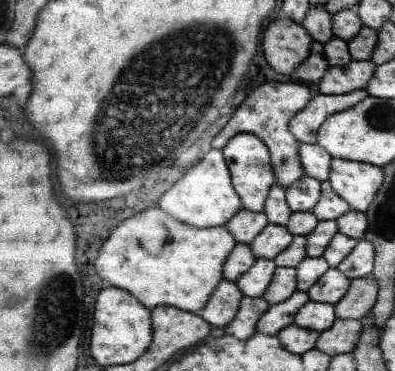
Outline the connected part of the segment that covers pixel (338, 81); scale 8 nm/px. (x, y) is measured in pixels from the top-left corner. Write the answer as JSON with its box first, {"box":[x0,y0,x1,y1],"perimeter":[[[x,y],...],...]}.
{"box":[316,60,377,95],"perimeter":[[[353,60],[343,66],[329,66],[319,81],[316,93],[340,95],[366,89],[377,65],[371,60]]]}

